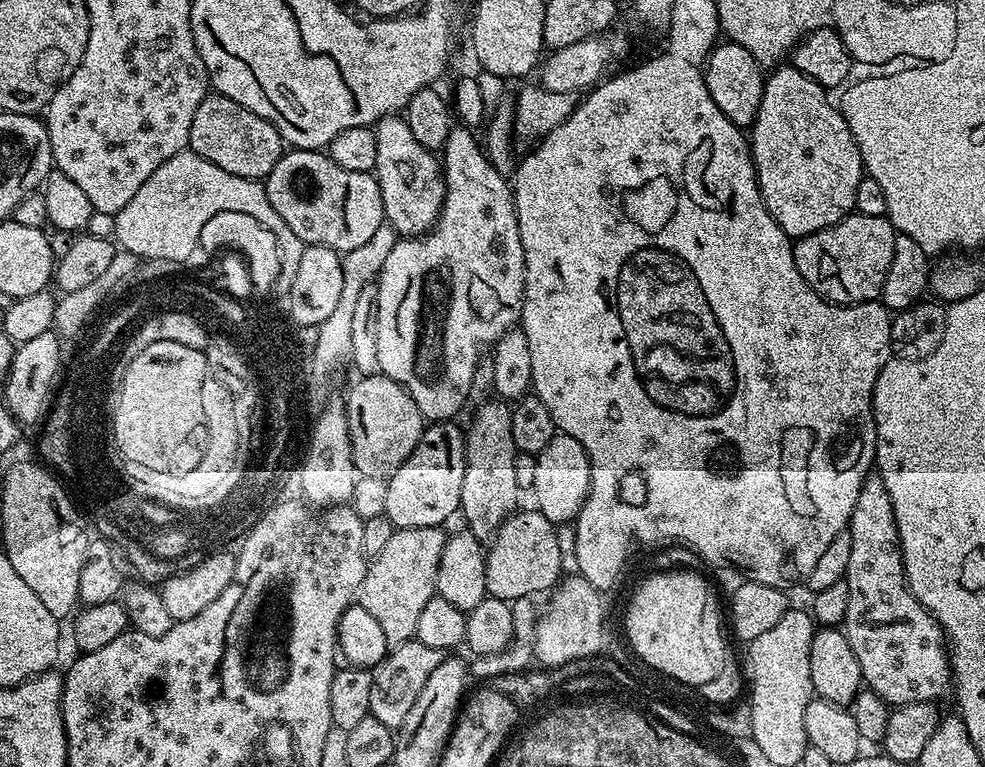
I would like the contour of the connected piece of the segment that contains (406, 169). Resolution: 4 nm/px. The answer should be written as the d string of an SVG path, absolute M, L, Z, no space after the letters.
M403 115L383 116L381 120L376 121L374 131L378 142L378 158L374 175L382 194L385 221L401 237L419 238L436 227L436 219L440 216L440 211L444 209L446 189L441 161L437 157L435 160L432 157L435 156L433 151L422 146L418 142L418 138L414 138L414 134L410 134L410 126Z

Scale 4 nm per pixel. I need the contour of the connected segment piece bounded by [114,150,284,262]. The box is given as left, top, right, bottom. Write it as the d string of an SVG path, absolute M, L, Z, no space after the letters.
M185 150L174 154L174 158L166 158L146 182L142 182L138 194L122 206L120 212L115 213L116 231L114 240L123 251L134 254L141 261L157 260L163 262L167 256L188 256L188 251L192 249L192 240L196 240L196 232L200 232L200 224L212 216L212 212L222 210L234 210L234 214L250 214L250 218L258 218L262 226L273 230L284 228L282 218L278 218L278 210L270 206L270 198L266 198L266 190L259 180L250 178L238 178L238 174L226 174L222 166L214 166L214 162L206 162L191 150Z

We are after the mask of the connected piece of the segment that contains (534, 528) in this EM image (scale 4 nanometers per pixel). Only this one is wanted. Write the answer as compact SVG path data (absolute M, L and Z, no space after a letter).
M520 510L509 516L495 537L494 543L491 545L493 548L490 548L484 557L489 596L509 602L520 602L525 598L532 598L535 592L551 593L562 579L562 554L558 551L557 525L547 520L539 510L531 511L523 512Z

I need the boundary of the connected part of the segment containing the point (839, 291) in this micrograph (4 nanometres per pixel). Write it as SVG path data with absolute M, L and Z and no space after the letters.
M853 211L814 234L799 237L792 245L792 253L794 262L798 266L798 274L802 274L804 281L823 300L828 300L831 304L866 304L869 300L880 300L880 291L886 282L890 262L894 258L894 242L897 235L887 215L871 216Z

